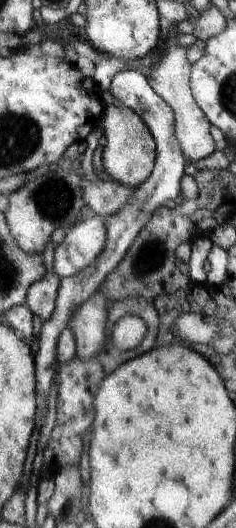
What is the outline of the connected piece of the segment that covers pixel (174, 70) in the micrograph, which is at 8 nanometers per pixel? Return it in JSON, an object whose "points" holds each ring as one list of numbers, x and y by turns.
{"points":[[172,31,165,42,163,52,159,54,158,63,153,65,149,71,148,83,173,111,175,136,182,155,186,158,187,163,195,163,213,154,216,149,213,137,209,133,211,124,195,102,191,92,190,72,192,71,192,64,187,59,187,47,179,45,177,38,177,33]]}

